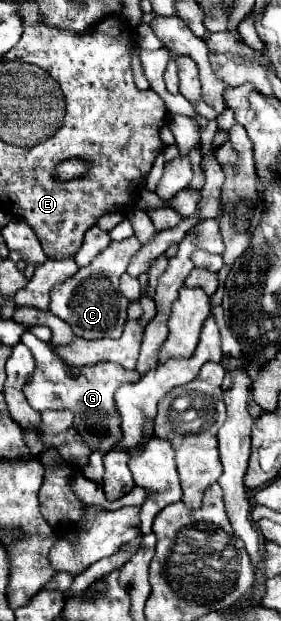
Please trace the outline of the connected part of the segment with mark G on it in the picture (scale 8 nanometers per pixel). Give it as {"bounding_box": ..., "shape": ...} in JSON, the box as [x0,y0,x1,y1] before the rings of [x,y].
{"bounding_box":[21,331,139,455],"shape":[[[25,331],[21,335],[21,343],[25,343],[33,357],[35,357],[35,371],[29,379],[29,383],[23,387],[23,393],[29,401],[29,405],[43,413],[49,409],[69,409],[75,415],[79,415],[79,433],[83,433],[83,439],[91,445],[91,449],[99,449],[103,455],[113,449],[115,441],[121,437],[121,427],[119,427],[119,417],[113,407],[113,395],[119,385],[123,383],[135,383],[139,381],[137,371],[127,371],[121,365],[115,363],[97,363],[91,367],[83,367],[79,371],[79,377],[73,377],[67,373],[65,363],[55,357],[55,351],[41,339],[37,339],[31,331]]]}

